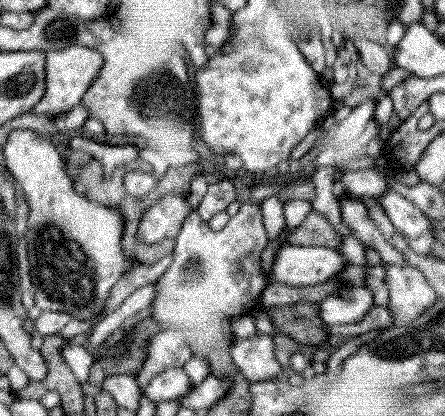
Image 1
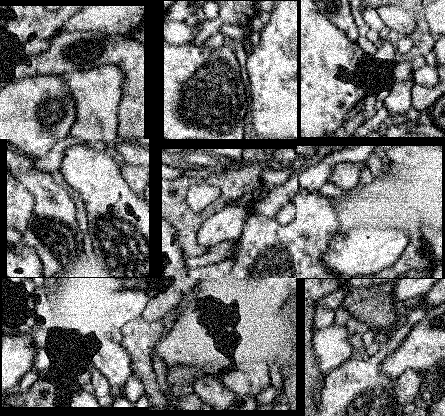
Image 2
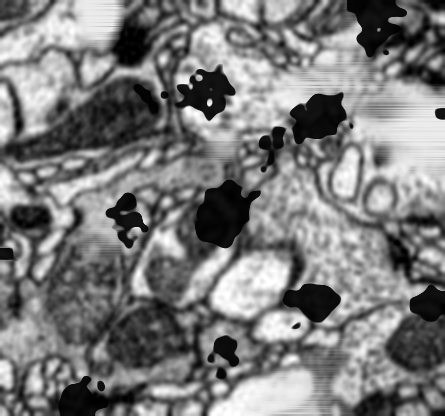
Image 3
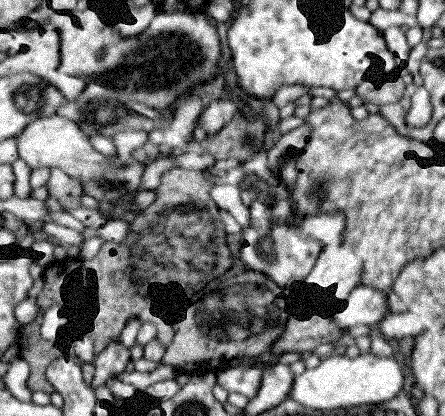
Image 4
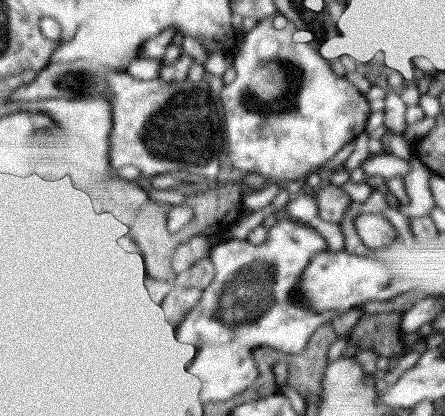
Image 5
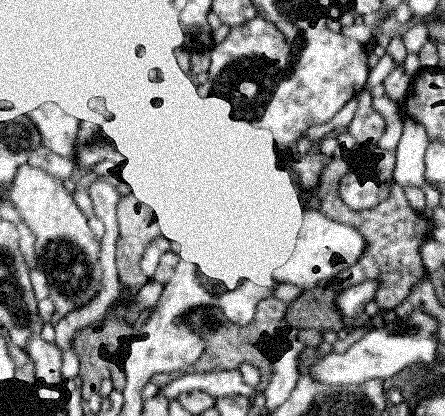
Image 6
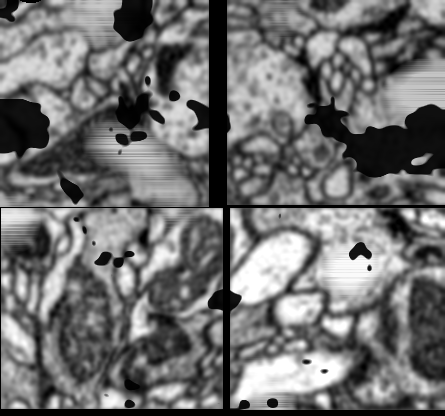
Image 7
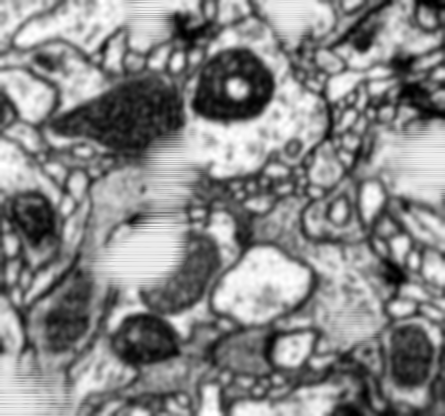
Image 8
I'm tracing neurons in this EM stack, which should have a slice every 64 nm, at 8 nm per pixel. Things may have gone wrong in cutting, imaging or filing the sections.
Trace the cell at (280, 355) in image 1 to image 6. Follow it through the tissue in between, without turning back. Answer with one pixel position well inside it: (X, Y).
(313, 338)

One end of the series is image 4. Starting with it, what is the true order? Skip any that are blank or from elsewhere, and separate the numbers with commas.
4, 3, 7, 8, 6, 5, 2, 1

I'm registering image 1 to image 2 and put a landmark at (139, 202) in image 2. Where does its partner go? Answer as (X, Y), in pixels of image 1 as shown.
(77, 202)

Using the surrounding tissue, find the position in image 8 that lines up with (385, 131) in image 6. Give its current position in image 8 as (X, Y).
(343, 179)

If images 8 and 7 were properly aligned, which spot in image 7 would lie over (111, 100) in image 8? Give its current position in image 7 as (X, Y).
(88, 129)

